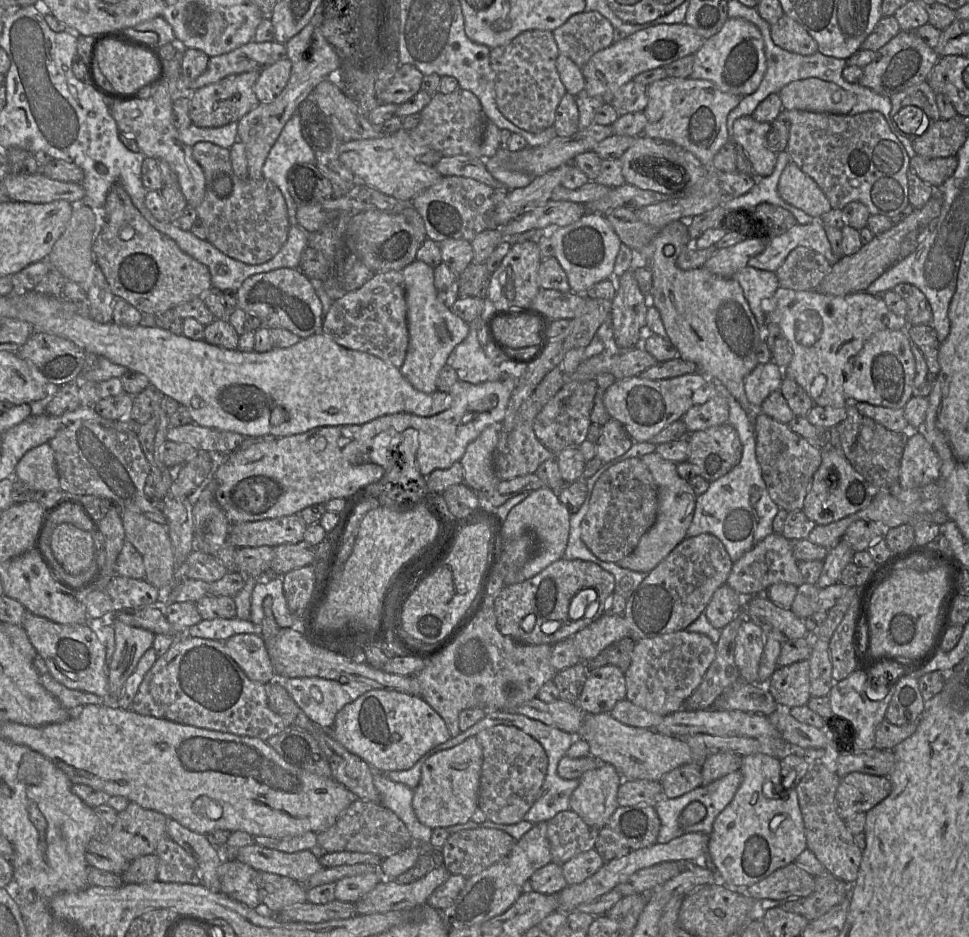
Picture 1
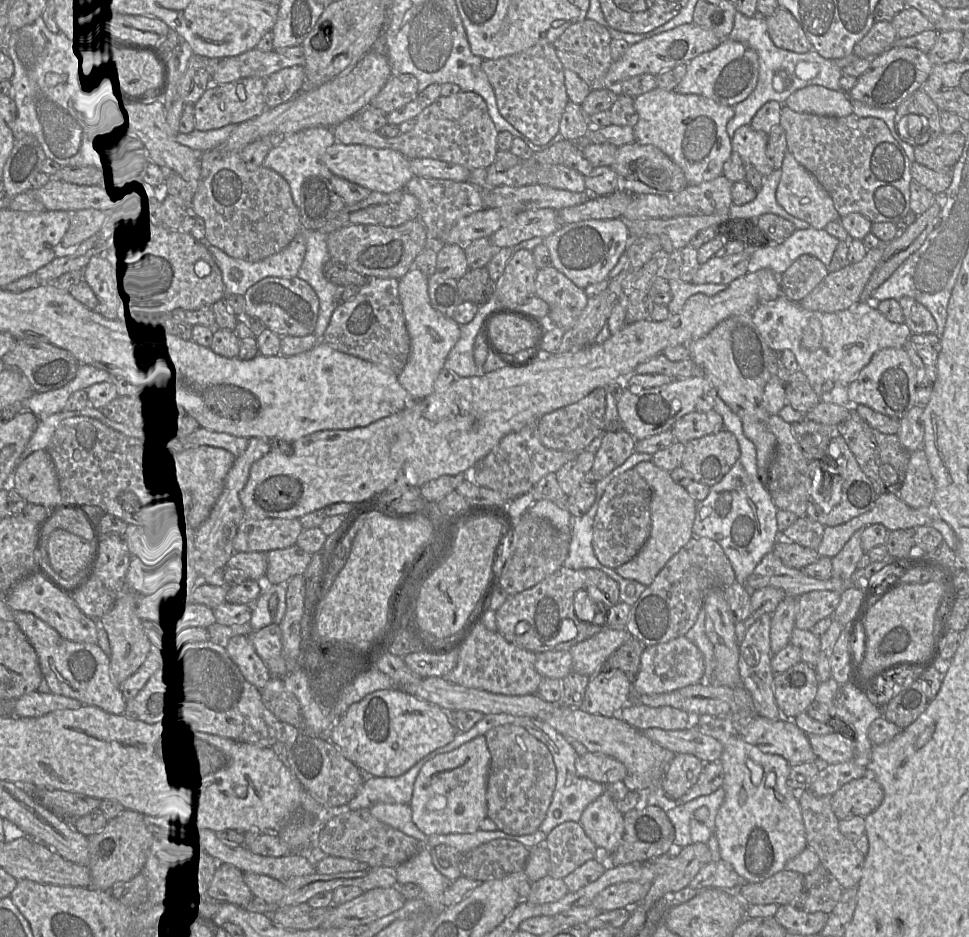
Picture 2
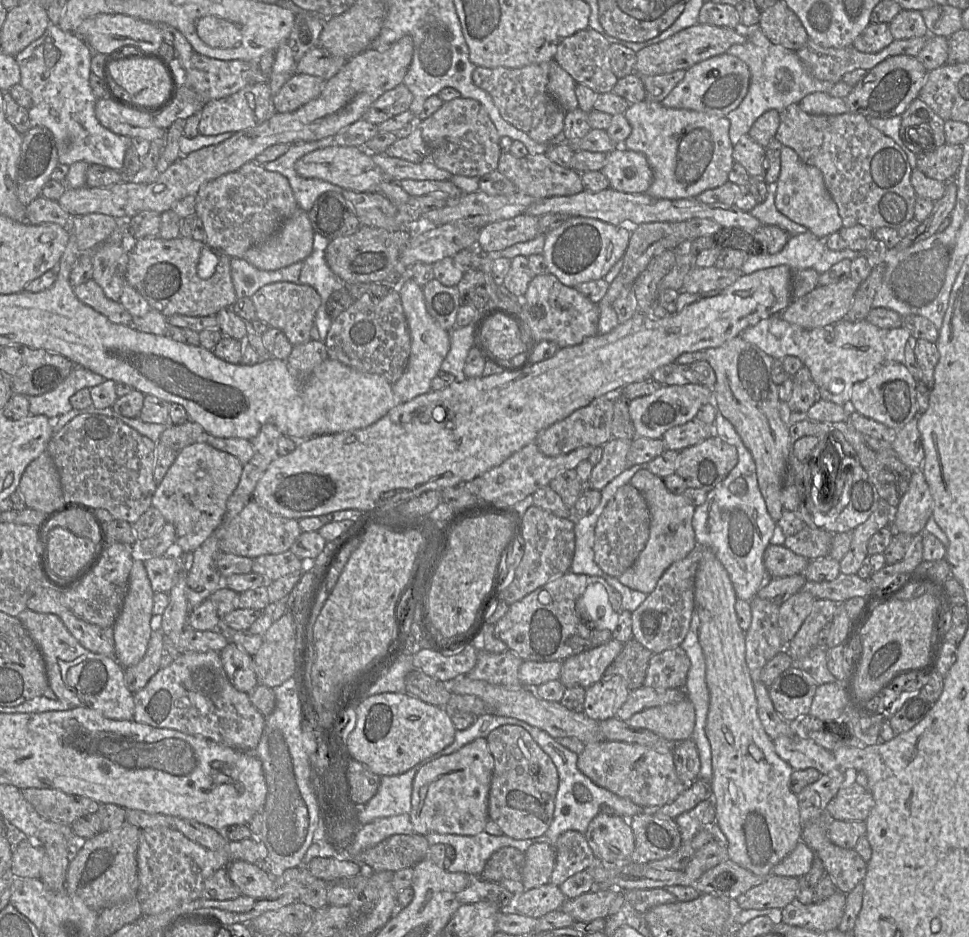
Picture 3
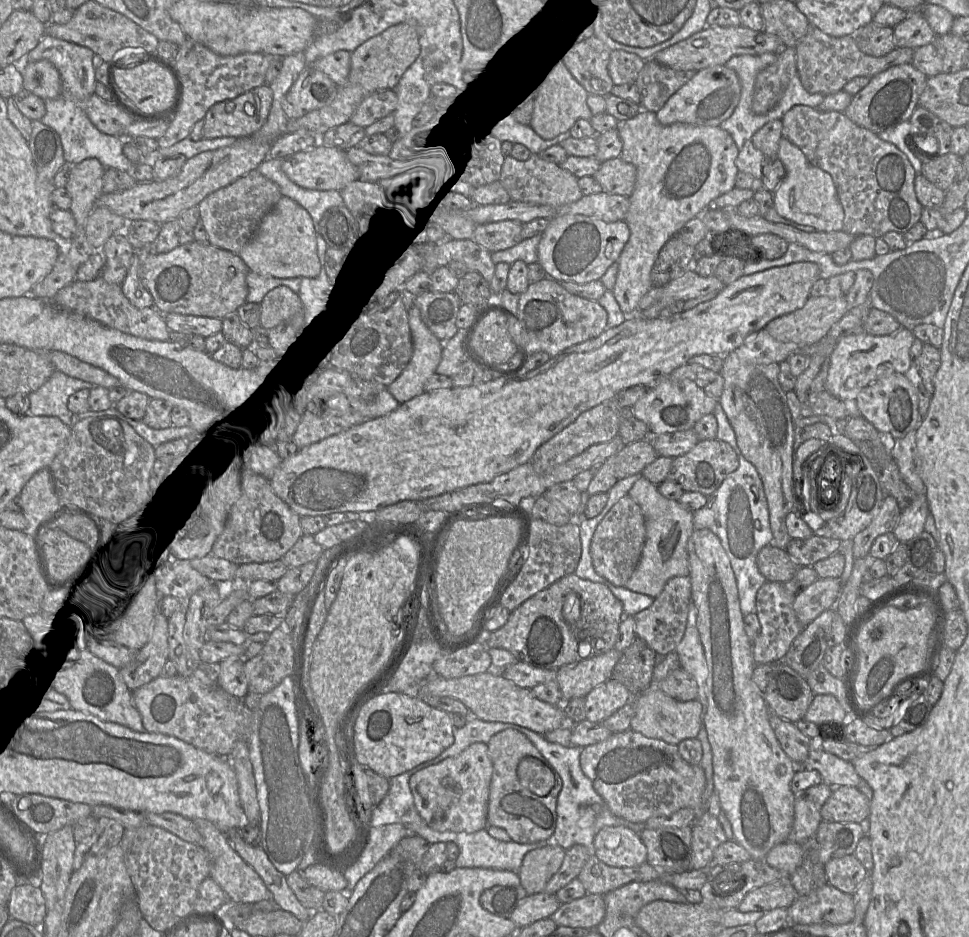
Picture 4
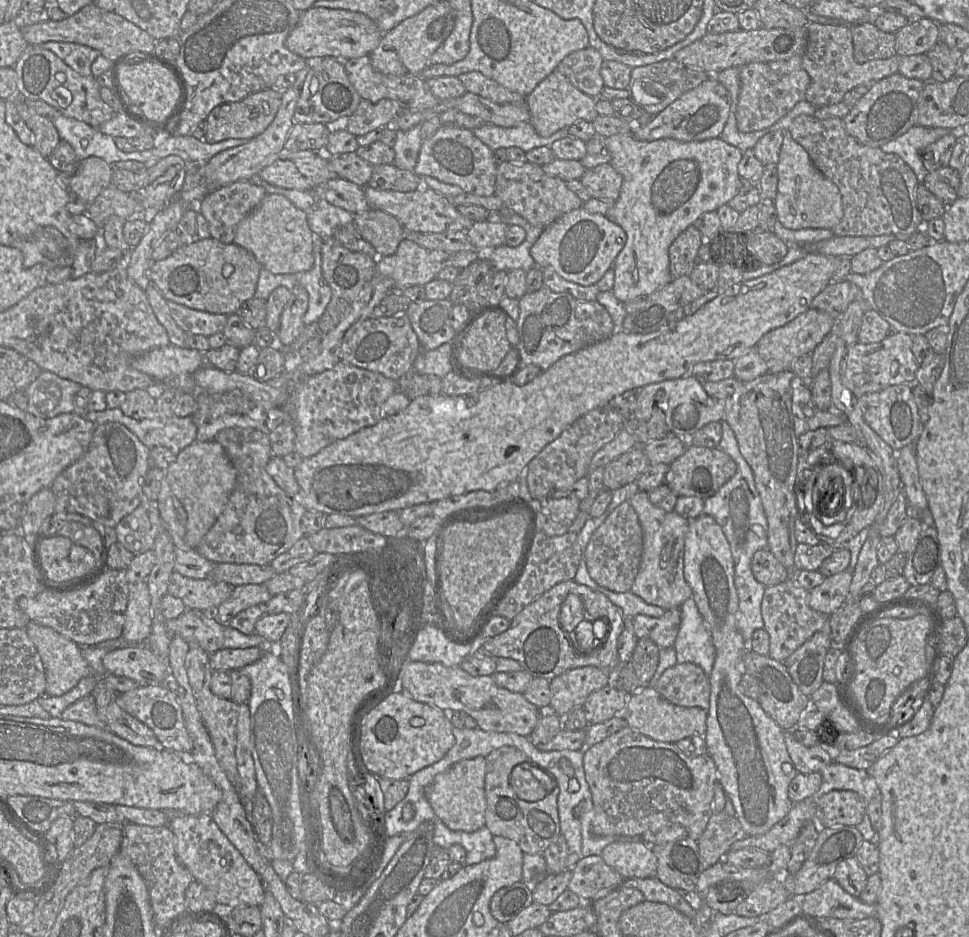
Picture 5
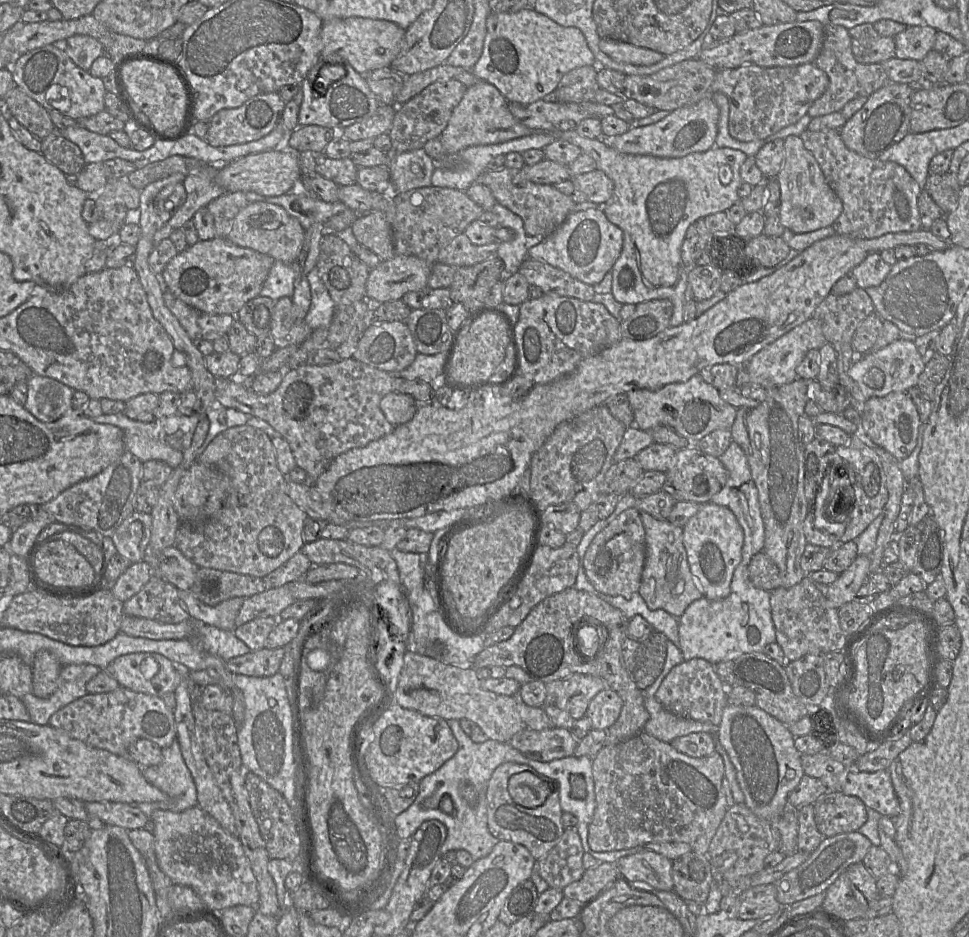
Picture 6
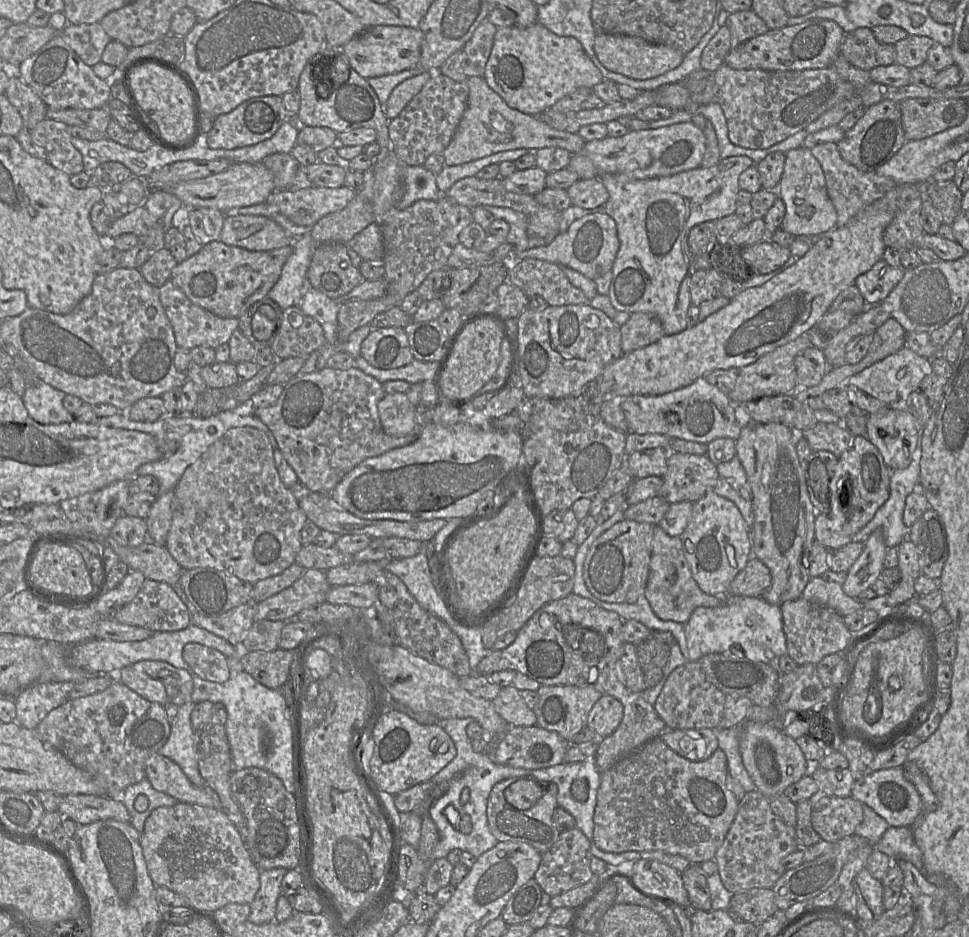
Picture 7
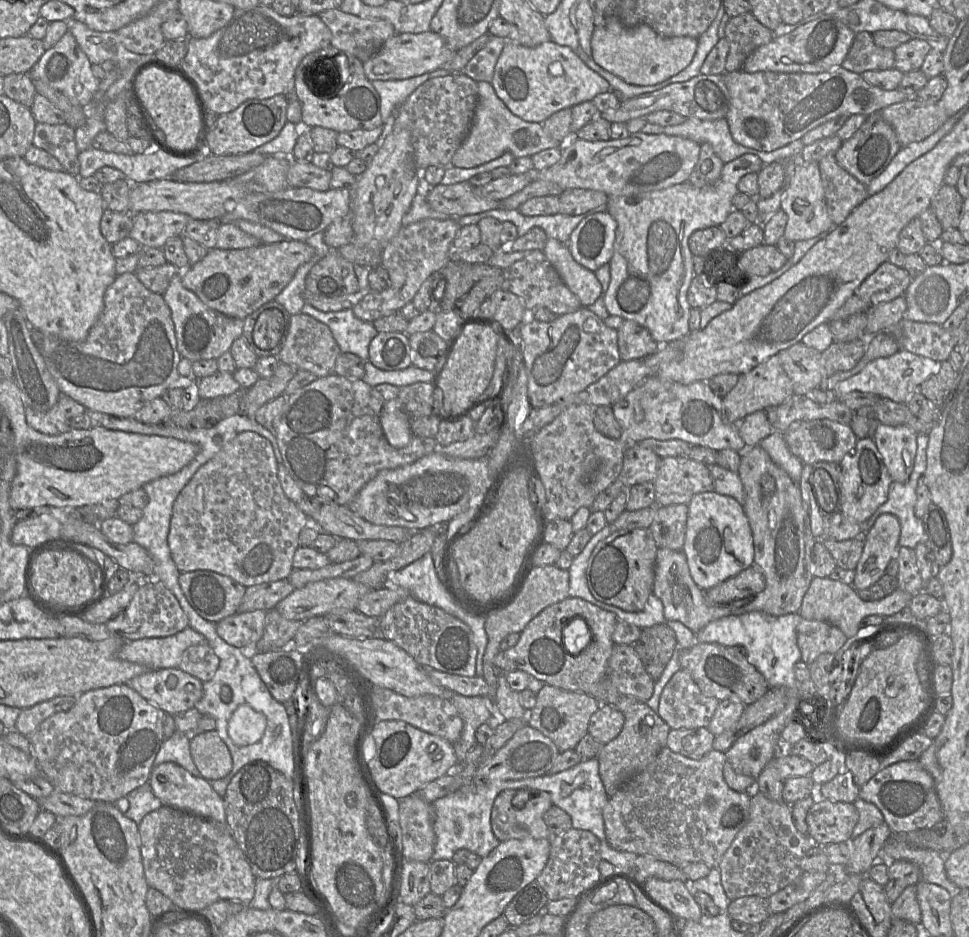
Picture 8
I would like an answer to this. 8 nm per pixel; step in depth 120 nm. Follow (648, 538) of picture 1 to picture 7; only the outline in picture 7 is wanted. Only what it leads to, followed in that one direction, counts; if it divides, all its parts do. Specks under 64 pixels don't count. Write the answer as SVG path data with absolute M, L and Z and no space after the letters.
M659 525L653 527L649 575L644 596L658 618L681 624L688 621L697 607L717 607L723 603L724 597L706 594L698 587L683 554L680 537L668 535Z

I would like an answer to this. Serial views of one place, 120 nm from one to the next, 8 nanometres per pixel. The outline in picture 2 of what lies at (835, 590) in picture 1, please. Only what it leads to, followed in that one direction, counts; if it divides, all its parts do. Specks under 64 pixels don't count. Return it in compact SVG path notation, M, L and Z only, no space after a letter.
M815 590L797 598L795 627L810 630L818 621L831 617L840 602L841 593Z

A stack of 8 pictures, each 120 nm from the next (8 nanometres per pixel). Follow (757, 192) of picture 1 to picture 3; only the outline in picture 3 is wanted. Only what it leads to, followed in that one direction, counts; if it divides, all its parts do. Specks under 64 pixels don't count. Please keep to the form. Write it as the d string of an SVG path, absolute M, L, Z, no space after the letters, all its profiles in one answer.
M777 182L767 184L767 196L763 202L758 203L750 212L763 225L776 225L790 235L805 233L808 229L783 215L775 206Z

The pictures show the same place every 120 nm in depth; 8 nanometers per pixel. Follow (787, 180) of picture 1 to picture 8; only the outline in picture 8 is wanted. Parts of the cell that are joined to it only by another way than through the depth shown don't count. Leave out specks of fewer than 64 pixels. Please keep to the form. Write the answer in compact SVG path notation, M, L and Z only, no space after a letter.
M798 156L794 174L781 197L781 209L787 215L783 236L793 242L807 240L826 231L831 232L837 226L828 214L818 162L799 161Z

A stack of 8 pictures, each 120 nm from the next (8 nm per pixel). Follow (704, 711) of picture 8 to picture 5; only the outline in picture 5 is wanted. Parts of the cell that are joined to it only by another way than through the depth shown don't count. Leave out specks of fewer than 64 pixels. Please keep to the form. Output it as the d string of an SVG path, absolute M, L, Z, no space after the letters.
M677 663L666 669L658 679L655 690L673 705L709 709L709 676L696 664Z

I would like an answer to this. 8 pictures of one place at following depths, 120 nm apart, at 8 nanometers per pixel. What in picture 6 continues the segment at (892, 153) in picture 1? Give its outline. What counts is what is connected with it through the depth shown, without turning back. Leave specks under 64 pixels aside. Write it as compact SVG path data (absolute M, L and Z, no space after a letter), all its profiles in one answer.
M806 129L799 137L842 201L843 210L831 225L836 234L871 239L887 233L913 232L922 228L918 197L923 187L903 166L892 161L867 158L850 150L837 129Z

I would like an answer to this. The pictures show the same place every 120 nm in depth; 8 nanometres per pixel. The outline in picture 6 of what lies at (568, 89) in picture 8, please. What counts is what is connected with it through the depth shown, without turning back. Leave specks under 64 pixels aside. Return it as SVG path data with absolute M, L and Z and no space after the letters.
M526 8L515 13L492 11L488 15L482 54L469 72L479 80L492 84L508 102L530 104L553 93L566 73L588 65L597 66L597 61L578 28L561 26L534 9Z

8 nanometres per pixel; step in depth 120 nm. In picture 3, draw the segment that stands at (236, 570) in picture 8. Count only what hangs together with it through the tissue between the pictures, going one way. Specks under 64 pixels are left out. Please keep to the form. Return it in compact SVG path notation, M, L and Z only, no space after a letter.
M250 500L233 520L221 525L219 548L224 553L255 559L261 555L288 551L301 533L297 519L272 514Z

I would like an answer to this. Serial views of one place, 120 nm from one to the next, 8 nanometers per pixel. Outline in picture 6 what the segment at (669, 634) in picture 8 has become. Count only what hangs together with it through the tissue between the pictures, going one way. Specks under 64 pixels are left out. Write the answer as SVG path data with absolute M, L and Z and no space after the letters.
M657 631L639 641L631 678L640 690L645 691L661 674L667 654L667 641L667 637Z

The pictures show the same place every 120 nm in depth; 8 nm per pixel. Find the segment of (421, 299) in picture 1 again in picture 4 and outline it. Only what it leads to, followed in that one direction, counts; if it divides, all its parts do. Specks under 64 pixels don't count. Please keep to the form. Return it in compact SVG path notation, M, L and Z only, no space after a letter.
M414 304L408 308L408 321L413 355L401 374L387 387L400 404L425 392L424 385L436 373L443 352L443 342L429 330Z

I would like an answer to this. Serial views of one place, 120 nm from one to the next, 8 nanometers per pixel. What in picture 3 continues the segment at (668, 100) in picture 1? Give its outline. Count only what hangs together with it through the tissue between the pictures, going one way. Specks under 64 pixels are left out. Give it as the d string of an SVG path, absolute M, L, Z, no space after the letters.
M647 100L631 104L624 113L631 125L631 133L623 142L623 148L645 155L653 173L653 181L645 192L658 199L696 198L702 192L717 188L728 181L733 159L733 145L729 138L730 121L725 116L709 115L688 109L666 108L661 102Z

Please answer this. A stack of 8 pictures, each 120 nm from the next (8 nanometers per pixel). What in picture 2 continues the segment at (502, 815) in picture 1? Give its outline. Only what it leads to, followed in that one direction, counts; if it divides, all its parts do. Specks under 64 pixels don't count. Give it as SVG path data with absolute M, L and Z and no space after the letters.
M514 724L491 728L484 736L491 756L486 790L487 817L506 834L523 836L534 833L546 817L556 784L556 768L549 749L525 728Z

